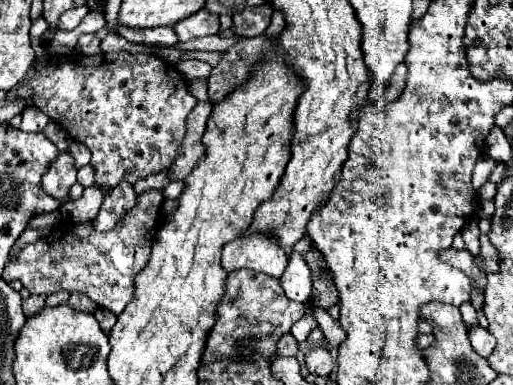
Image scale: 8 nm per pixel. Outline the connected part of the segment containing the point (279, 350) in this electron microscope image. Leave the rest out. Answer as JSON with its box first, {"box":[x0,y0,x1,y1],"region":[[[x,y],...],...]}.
{"box":[276,334,298,356],"region":[[[284,334],[280,338],[280,342],[276,344],[276,354],[280,354],[280,356],[296,356],[296,352],[298,352],[298,344],[296,344],[294,336]]]}

